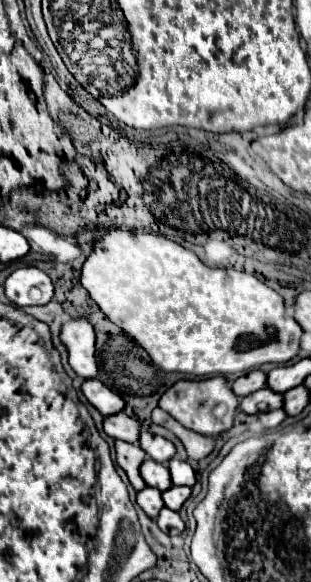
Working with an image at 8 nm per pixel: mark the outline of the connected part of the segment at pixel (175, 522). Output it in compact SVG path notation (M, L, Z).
M169 508L161 510L161 514L157 516L157 526L169 536L177 536L177 534L181 534L185 530L185 524L183 524L179 512L173 512Z

